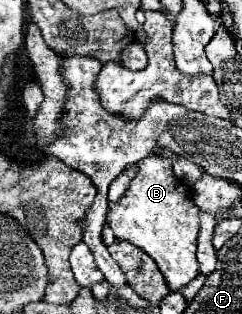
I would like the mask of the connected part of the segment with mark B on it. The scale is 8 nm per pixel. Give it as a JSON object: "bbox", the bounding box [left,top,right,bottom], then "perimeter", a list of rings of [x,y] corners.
{"bbox":[107,156,199,292],"perimeter":[[[149,156],[137,164],[137,174],[127,192],[117,202],[109,202],[107,226],[115,238],[127,240],[147,252],[157,262],[171,290],[177,292],[199,274],[199,262],[195,258],[199,208],[191,198],[191,188],[173,176],[169,158]]]}

